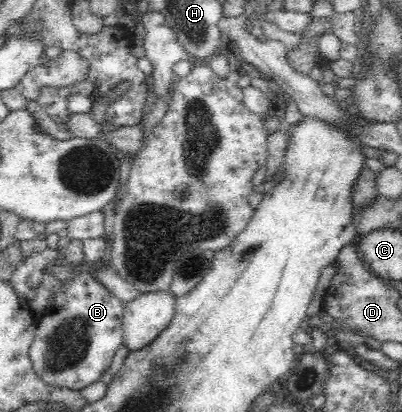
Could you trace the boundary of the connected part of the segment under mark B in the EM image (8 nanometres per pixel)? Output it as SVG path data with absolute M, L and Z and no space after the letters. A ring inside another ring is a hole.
M84 273L62 284L59 291L54 292L50 307L39 317L35 336L28 348L28 358L31 359L34 371L47 384L58 389L80 391L91 382L100 380L101 374L109 368L113 355L123 342L122 314L124 302L111 294L93 275Z

